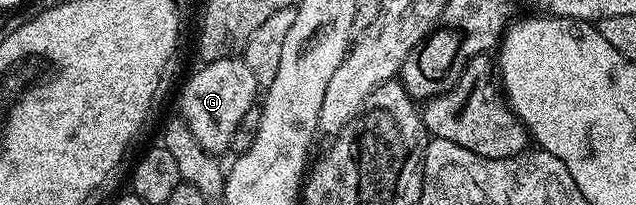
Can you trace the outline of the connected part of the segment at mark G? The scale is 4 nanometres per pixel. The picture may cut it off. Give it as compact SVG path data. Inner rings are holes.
M231 57L202 63L199 71L182 87L182 112L180 118L192 129L192 137L213 155L221 156L230 151L232 133L236 125L244 121L244 113L259 102L260 88L252 69L248 69L245 58Z

